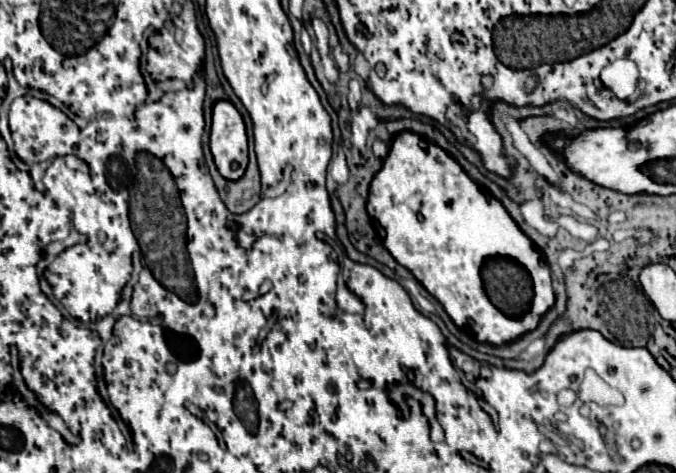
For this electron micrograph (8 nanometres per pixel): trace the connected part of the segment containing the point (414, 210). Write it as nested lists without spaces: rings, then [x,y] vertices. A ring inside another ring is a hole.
[[[403,130],[403,134],[397,134],[391,140],[389,154],[383,160],[381,170],[371,180],[367,214],[373,220],[377,220],[377,224],[385,230],[383,246],[391,252],[391,256],[401,266],[405,266],[427,288],[431,296],[435,296],[443,304],[445,312],[459,328],[471,328],[479,342],[489,342],[495,346],[509,344],[519,336],[523,336],[523,332],[531,332],[539,324],[541,316],[555,304],[555,294],[551,288],[551,276],[549,276],[545,254],[535,248],[529,236],[517,226],[517,222],[507,214],[507,210],[503,210],[503,204],[495,196],[485,194],[467,176],[467,172],[459,166],[459,162],[455,162],[455,158],[451,158],[443,148],[435,146],[433,142],[427,142],[427,138],[415,132]],[[533,290],[537,292],[539,312],[525,314],[529,310]]]

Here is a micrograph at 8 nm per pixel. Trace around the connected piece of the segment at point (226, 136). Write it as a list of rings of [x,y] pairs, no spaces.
[[[219,100],[213,104],[211,154],[217,170],[227,180],[239,180],[247,168],[247,134],[237,108]]]

